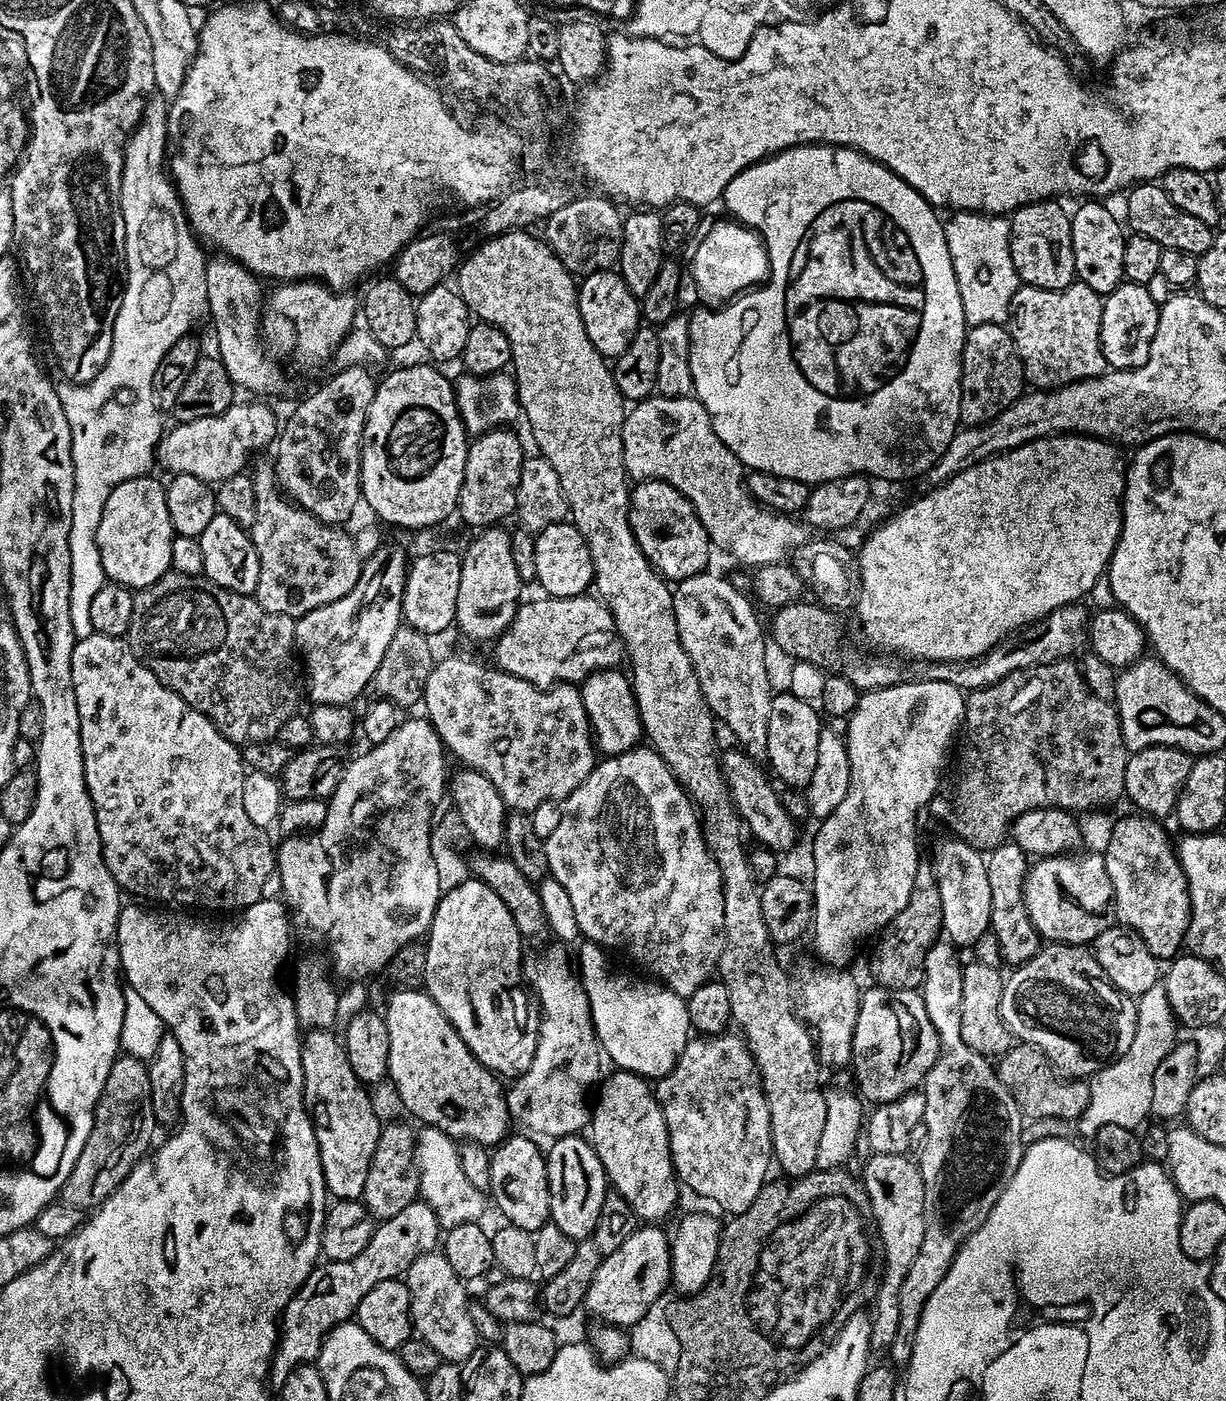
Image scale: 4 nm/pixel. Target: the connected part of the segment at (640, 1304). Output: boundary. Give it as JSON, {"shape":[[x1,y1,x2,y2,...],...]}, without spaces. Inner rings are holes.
{"shape":[[640,1226,636,1231,598,1266,598,1274,594,1274,594,1282,590,1282,590,1290,586,1290,584,1295,583,1307,589,1308,596,1315,597,1321,614,1324,617,1326,631,1326,636,1324,644,1316,653,1311,652,1303,663,1294,669,1291,672,1279,672,1246,669,1233,663,1232,660,1226]]}

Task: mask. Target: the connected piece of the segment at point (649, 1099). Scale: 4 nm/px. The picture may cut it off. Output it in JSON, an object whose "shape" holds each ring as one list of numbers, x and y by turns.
{"shape":[[612,1070,607,1076,608,1073,599,1085,600,1097,597,1100,595,1097,594,1100,590,1121,590,1143,596,1149,615,1195,626,1198,626,1202,634,1210,637,1221,664,1222,660,1220,666,1219,676,1208,676,1188,678,1189,678,1177,675,1168,672,1167,666,1118,662,1114,660,1103,656,1101,653,1085,645,1077,623,1070]]}

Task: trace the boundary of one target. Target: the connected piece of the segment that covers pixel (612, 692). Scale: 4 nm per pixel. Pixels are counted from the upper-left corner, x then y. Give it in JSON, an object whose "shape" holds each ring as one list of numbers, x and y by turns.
{"shape":[[605,668,602,672,592,672,578,685,582,706,586,706,588,721,592,727,597,753,605,757,617,756,637,747,644,736,636,699,632,693,632,682,616,668]]}

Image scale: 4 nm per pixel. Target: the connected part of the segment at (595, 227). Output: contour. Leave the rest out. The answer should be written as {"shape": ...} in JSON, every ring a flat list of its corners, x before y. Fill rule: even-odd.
{"shape":[[577,195,568,205,550,214,542,224,543,239,554,250,558,262,562,262,562,266,566,266,566,270,576,278,607,272,620,262,624,216,609,197,591,195]]}

